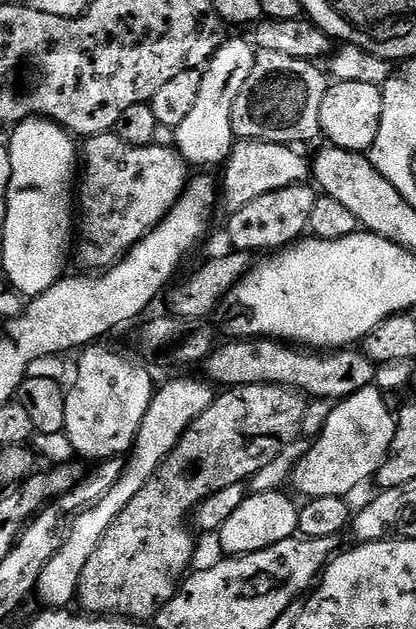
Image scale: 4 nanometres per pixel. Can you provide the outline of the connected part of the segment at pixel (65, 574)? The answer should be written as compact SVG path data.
M178 375L175 381L170 381L166 386L159 388L155 392L153 399L150 401L148 411L140 423L140 431L134 434L134 444L128 453L128 460L123 467L123 473L116 483L99 501L84 508L73 519L74 526L69 526L65 534L62 546L52 555L52 559L44 567L42 574L39 575L36 597L43 602L43 606L52 609L66 609L69 601L73 602L78 596L78 584L80 575L84 571L84 566L88 564L88 559L92 559L92 551L104 539L104 531L112 527L112 523L136 499L136 495L156 475L160 463L164 463L166 456L176 447L176 443L188 431L188 427L208 407L214 402L216 396L215 388L208 383L206 385L198 383L194 379Z

